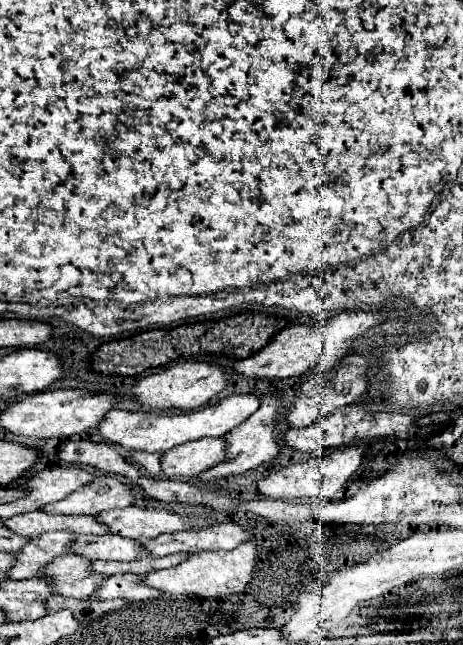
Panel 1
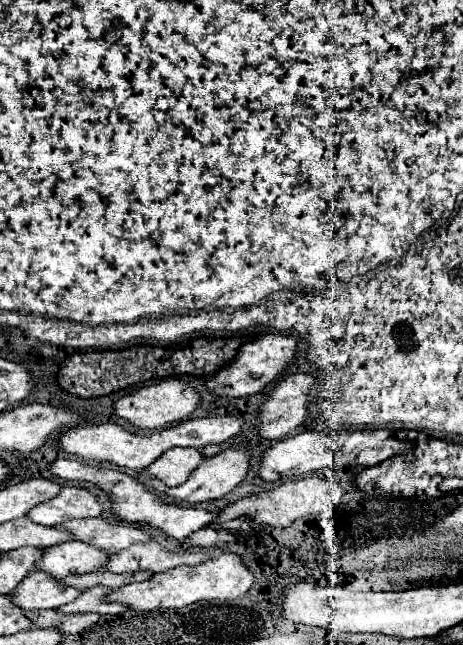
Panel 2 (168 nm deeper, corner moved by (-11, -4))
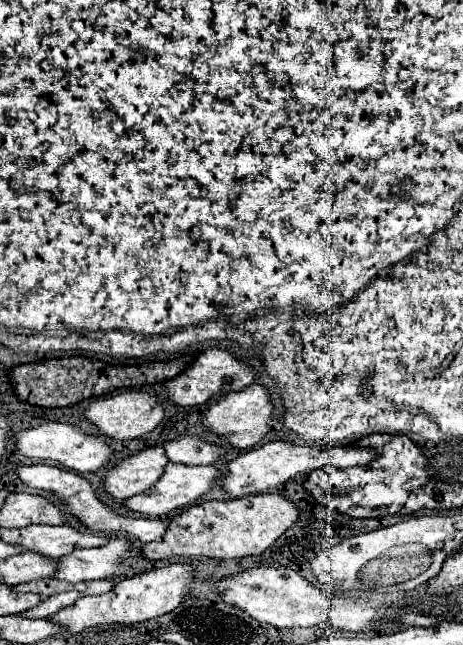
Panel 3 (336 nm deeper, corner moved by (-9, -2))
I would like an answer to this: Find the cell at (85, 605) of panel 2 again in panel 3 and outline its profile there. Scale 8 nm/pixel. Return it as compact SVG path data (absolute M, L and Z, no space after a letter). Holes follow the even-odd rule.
M77 592L53 594L53 596L49 596L49 598L45 598L39 606L35 606L35 608L23 612L23 616L27 616L27 618L47 618L47 616L53 616L53 614L57 614L61 608L71 606L79 596L81 596L81 594L77 594Z

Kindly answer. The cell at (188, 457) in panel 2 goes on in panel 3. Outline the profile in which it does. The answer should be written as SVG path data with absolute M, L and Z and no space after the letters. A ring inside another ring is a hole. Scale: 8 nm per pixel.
M153 446L137 452L135 456L123 458L111 468L105 476L105 490L119 500L131 498L133 494L141 494L155 486L165 466L169 464L167 452L163 446Z

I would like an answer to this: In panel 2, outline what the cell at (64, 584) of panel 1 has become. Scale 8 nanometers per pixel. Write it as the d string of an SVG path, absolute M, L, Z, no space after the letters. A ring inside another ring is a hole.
M29 572L15 590L9 592L11 602L23 610L59 608L79 594L75 588L63 588L57 580L49 580L43 572Z

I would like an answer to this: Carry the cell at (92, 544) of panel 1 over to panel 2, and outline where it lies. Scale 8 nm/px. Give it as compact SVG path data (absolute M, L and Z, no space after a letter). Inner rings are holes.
M71 540L45 548L43 556L35 562L35 568L51 578L65 578L71 574L95 572L103 556L109 556L109 552L99 552L95 548L87 548L87 544Z

